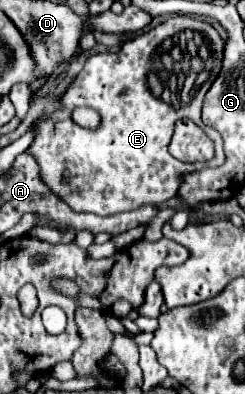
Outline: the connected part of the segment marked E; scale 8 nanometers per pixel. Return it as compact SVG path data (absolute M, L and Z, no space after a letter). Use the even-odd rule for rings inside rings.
M172 16L150 32L136 36L120 46L118 52L94 54L86 60L82 72L74 78L70 88L60 100L60 108L48 116L38 116L32 122L34 140L28 152L34 156L40 168L40 178L54 196L66 202L74 212L90 212L96 216L112 216L118 212L130 212L144 204L160 206L162 202L176 196L180 174L190 170L202 170L208 166L220 166L224 162L222 136L208 128L208 136L216 146L216 156L210 162L184 164L174 160L168 152L168 142L178 118L190 118L198 126L204 94L220 72L224 40L218 36L212 24L190 16ZM88 106L100 114L100 124L96 130L82 128L72 120L74 108Z

